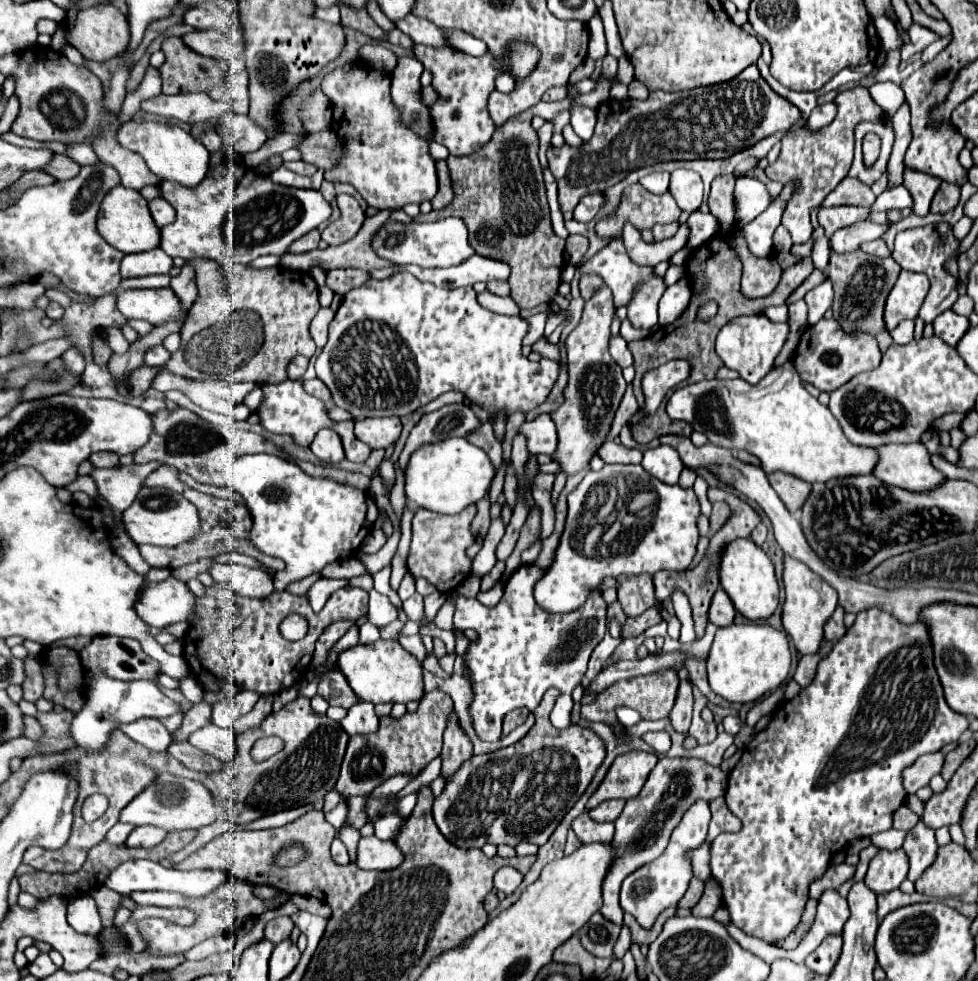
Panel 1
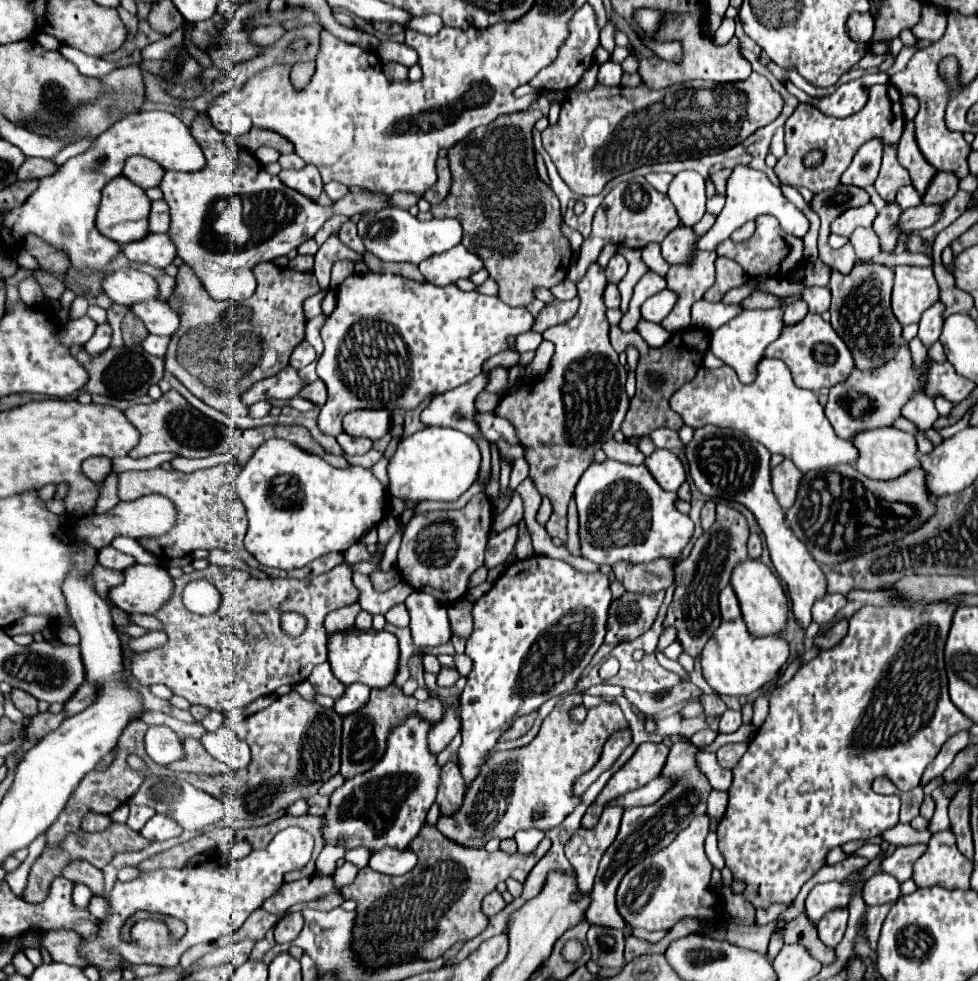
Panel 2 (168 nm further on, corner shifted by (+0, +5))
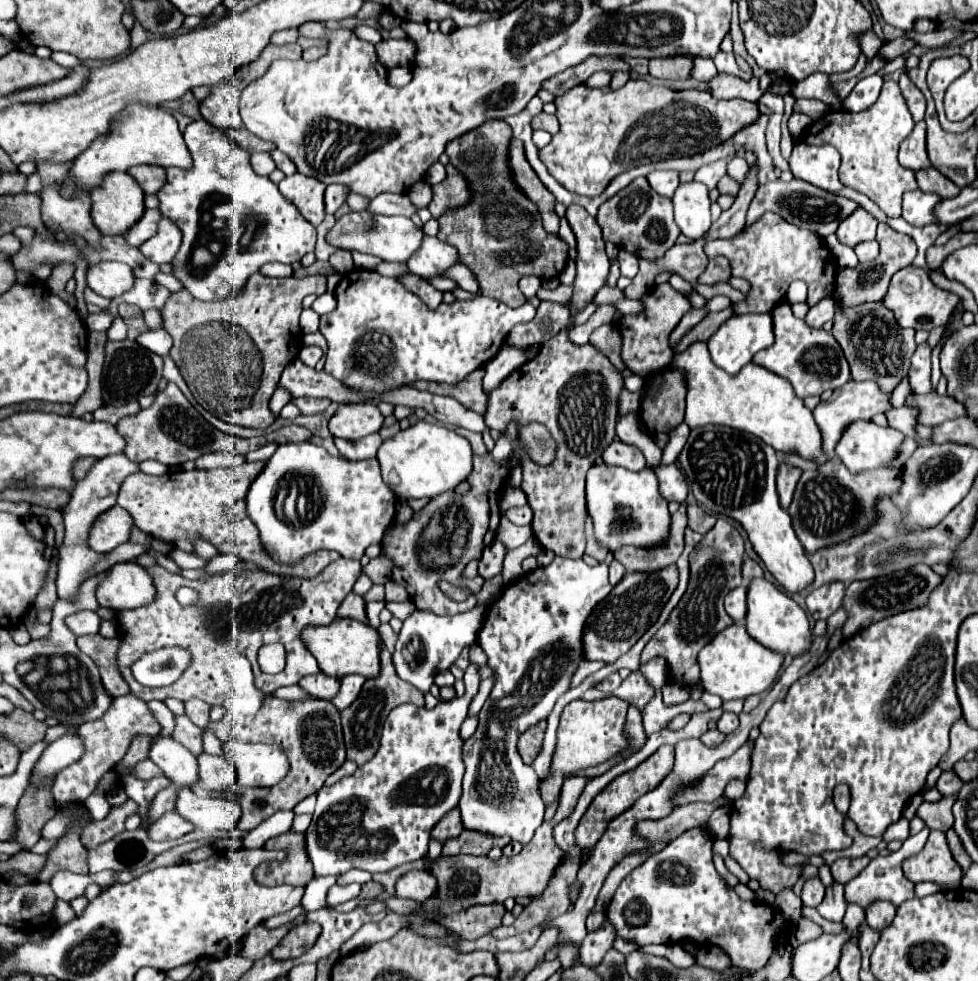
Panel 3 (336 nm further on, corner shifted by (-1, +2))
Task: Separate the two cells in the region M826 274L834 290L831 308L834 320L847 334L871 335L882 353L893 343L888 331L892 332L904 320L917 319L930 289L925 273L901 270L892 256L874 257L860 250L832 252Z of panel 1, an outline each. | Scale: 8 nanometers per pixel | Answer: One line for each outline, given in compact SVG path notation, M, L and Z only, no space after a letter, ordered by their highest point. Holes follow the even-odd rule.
M860 250L849 253L832 252L827 267L827 279L832 282L834 296L832 313L834 320L847 334L865 333L878 343L884 353L893 340L884 322L886 300L894 288L901 267L892 256L874 257Z
M900 270L884 311L884 322L890 332L904 320L917 319L929 289L930 283L925 273Z

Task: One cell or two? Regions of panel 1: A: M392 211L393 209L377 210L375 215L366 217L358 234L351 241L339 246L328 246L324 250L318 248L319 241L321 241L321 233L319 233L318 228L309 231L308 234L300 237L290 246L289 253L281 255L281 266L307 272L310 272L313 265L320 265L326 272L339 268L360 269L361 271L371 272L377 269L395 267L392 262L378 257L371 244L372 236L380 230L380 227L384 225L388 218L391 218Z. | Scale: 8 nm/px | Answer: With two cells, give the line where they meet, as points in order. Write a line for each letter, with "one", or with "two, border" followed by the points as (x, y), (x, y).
A: two, border (317, 248), (305, 252), (289, 253)

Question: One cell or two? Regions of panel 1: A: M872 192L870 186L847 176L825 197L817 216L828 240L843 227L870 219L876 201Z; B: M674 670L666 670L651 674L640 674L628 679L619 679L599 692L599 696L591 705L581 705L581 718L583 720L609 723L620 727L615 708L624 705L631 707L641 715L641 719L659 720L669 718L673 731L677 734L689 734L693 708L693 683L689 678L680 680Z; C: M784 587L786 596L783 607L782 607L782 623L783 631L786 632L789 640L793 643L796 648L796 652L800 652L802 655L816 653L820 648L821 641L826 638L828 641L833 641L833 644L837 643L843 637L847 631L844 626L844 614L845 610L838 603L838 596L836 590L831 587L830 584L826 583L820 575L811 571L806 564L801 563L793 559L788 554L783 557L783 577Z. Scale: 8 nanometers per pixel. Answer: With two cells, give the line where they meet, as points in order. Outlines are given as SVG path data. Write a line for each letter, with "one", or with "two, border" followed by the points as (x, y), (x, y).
A: two, border (821, 208), (841, 205), (859, 205), (870, 208)
B: two, border (680, 680), (671, 711), (668, 714), (669, 717)
C: two, border (838, 604), (823, 623), (824, 637)

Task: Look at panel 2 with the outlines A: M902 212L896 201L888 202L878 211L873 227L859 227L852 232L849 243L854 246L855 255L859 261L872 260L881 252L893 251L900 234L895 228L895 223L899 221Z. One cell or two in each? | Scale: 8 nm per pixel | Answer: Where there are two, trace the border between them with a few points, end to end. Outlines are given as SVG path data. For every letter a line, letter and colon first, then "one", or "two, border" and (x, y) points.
A: two, border (873, 227), (873, 231), (879, 238), (880, 248), (883, 251)

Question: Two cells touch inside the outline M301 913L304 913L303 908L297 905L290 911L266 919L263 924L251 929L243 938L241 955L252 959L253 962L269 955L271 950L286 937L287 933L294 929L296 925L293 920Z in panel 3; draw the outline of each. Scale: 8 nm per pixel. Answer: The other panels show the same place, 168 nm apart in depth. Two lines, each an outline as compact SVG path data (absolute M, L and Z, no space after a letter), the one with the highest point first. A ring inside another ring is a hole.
M297 905L297 907L294 907L286 913L280 913L279 915L271 917L270 919L266 919L263 925L267 928L274 929L293 922L293 920L295 920L296 917L299 917L301 913L304 913L303 908L300 907L300 905Z
M293 922L274 929L267 928L263 924L256 926L256 928L251 929L245 938L243 938L241 955L245 958L252 959L253 962L269 955L271 950L277 946L295 926Z

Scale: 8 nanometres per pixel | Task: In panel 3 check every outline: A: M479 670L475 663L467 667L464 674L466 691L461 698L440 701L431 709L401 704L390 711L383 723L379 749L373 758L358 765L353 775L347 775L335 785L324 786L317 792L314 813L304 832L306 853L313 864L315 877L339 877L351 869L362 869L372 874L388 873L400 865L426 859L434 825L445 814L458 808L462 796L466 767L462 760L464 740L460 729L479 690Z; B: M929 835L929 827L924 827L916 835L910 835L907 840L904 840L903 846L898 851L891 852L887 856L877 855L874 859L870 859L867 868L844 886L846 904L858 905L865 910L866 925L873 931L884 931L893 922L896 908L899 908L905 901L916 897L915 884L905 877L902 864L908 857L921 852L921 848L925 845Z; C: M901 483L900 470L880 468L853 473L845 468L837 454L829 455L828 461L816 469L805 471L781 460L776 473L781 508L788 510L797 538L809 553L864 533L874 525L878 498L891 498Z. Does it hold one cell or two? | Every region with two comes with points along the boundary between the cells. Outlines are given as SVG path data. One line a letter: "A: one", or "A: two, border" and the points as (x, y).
A: one
B: two, border (896, 907), (887, 900), (879, 900), (873, 902), (865, 910)
C: two, border (802, 471), (794, 490), (788, 509)

